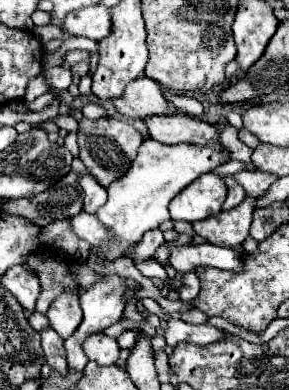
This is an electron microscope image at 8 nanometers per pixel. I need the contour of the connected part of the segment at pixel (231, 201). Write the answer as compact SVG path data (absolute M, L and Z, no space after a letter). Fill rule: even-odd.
M226 176L226 184L228 184L230 192L228 192L228 198L226 198L222 210L230 210L230 208L238 206L244 200L244 196L246 196L246 192L242 190L242 186L238 186L238 182L234 182L232 176Z

